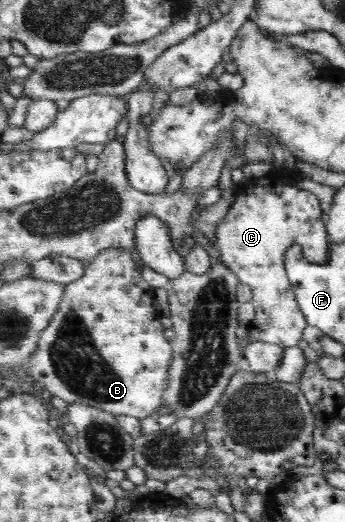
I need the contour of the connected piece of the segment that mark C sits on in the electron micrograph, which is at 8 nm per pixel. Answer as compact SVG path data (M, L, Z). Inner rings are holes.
M272 169L264 177L240 185L236 189L235 202L215 227L220 260L238 277L240 284L251 289L251 302L255 308L255 318L249 324L248 336L244 340L238 339L240 358L236 362L236 371L248 369L247 358L243 354L251 342L293 347L303 339L304 329L308 325L287 277L284 254L288 246L301 245L304 256L321 265L328 260L329 240L318 198L296 184L285 182L298 175L290 169L279 172Z

